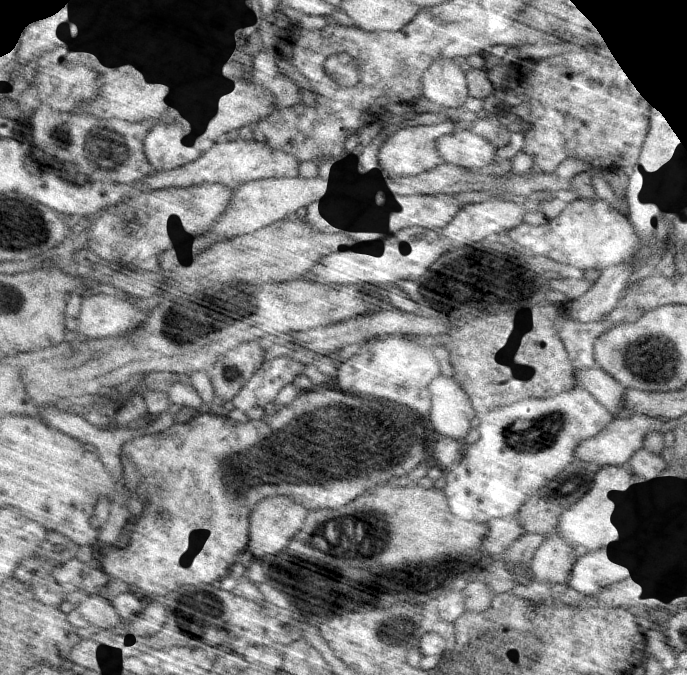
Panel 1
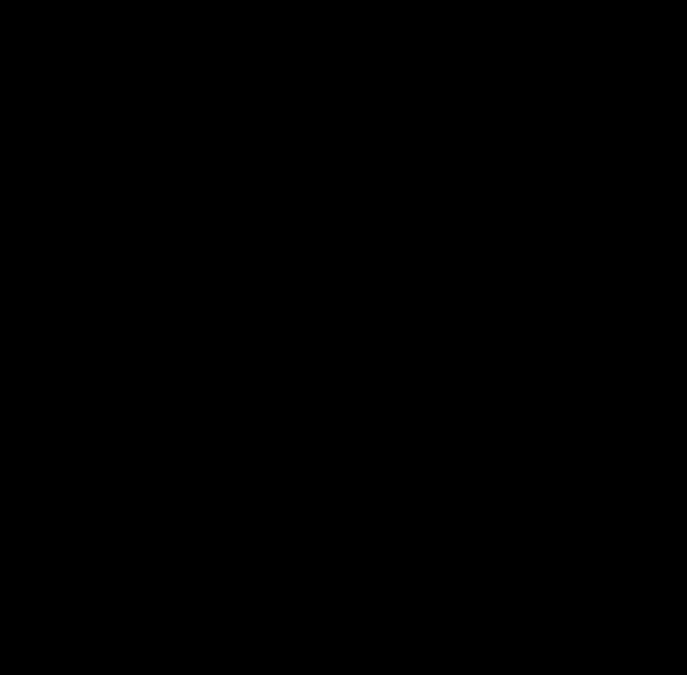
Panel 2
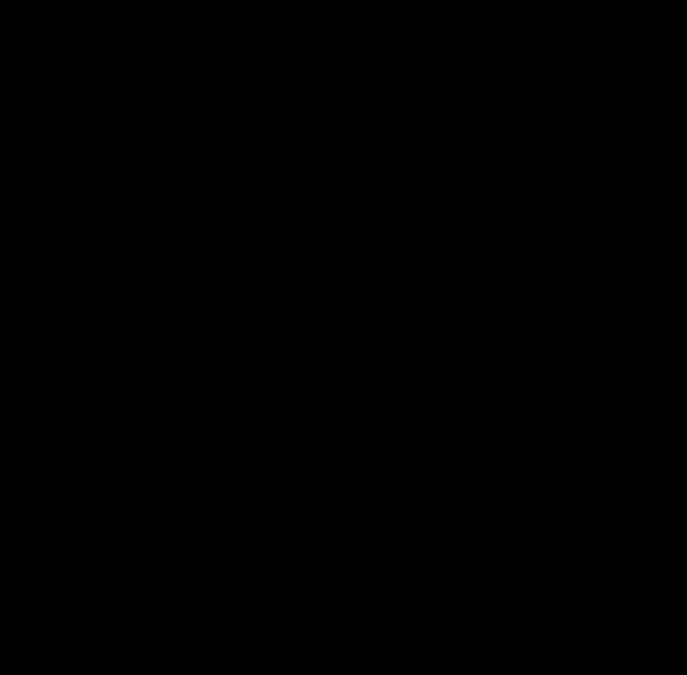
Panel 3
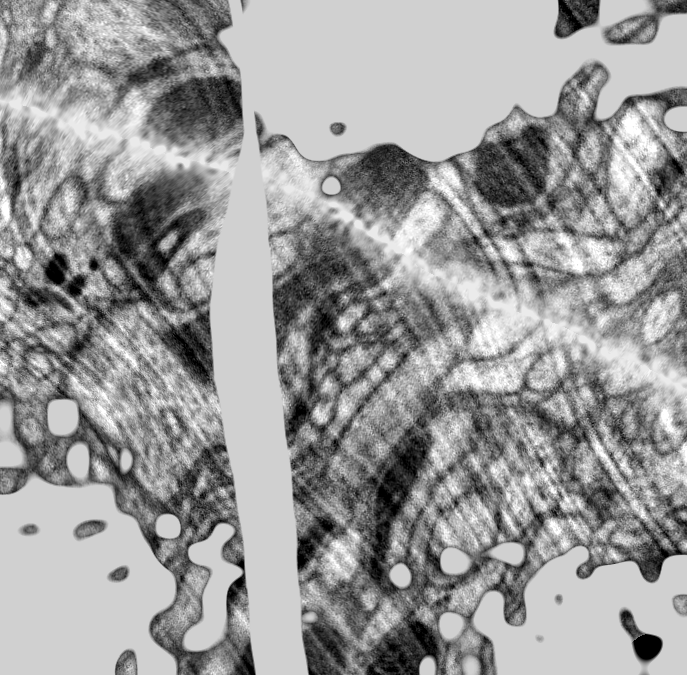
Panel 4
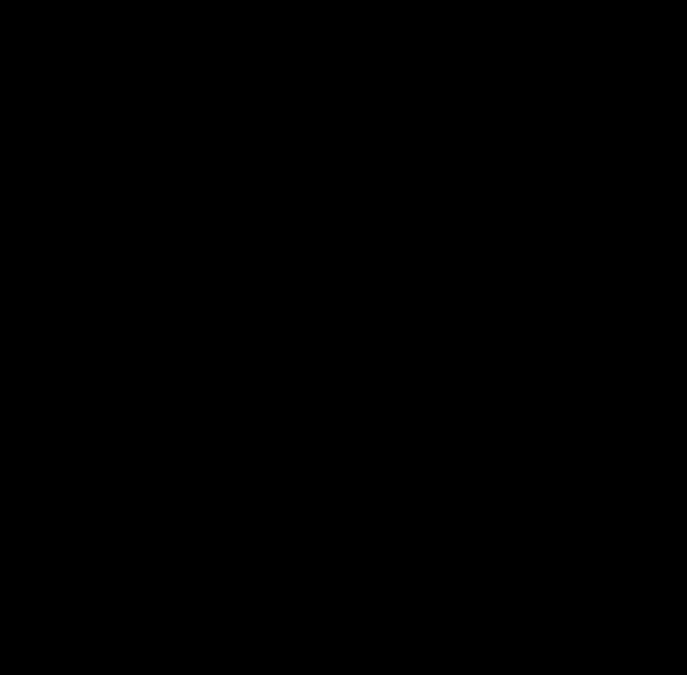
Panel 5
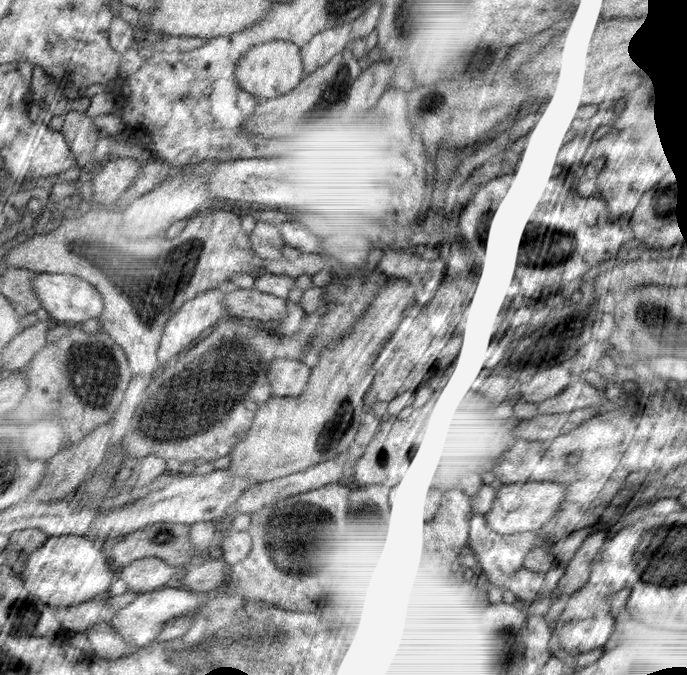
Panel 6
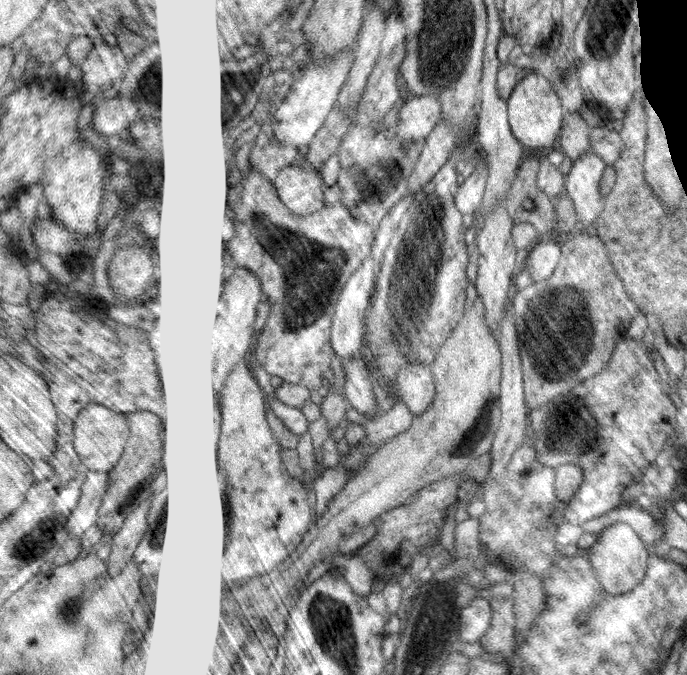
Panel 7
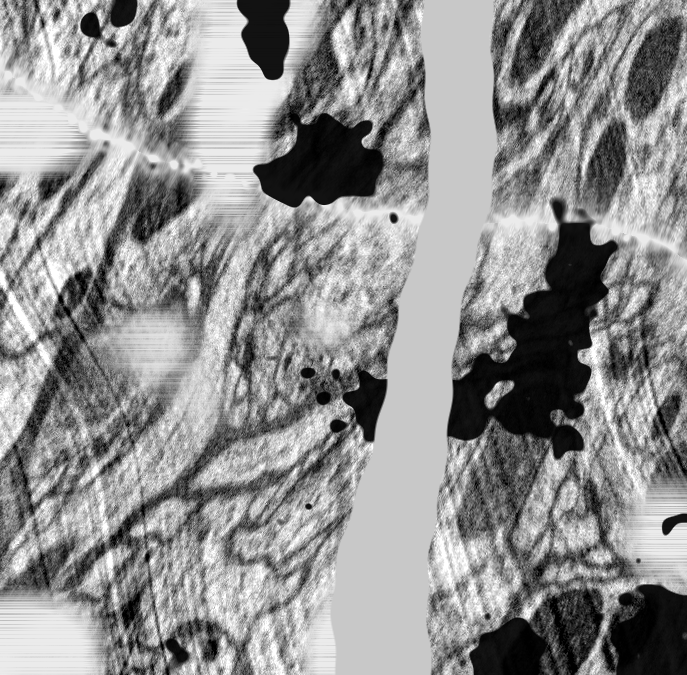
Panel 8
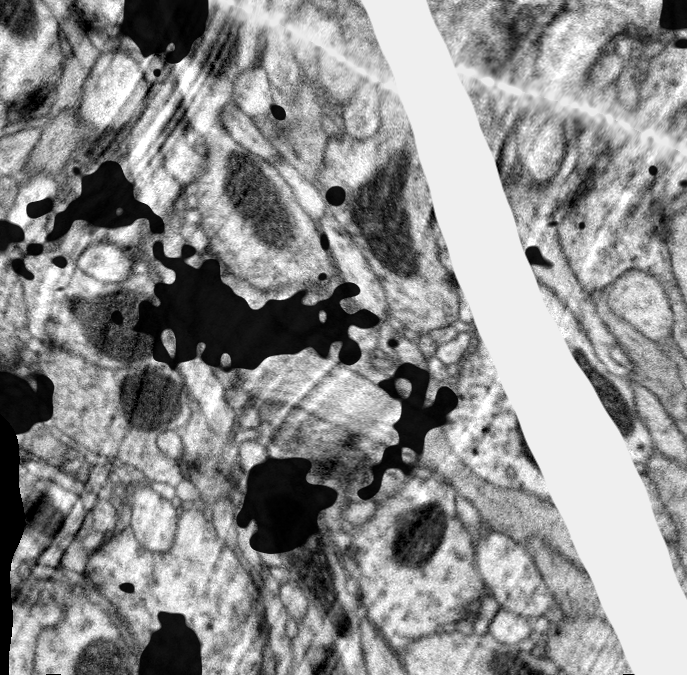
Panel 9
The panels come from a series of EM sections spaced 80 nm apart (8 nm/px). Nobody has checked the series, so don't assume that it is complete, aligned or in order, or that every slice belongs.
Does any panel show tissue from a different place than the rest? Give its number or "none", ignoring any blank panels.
8

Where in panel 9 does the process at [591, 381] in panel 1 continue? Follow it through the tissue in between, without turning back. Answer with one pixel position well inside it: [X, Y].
[252, 91]

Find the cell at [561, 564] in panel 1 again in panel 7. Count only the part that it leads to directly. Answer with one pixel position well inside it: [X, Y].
[550, 180]

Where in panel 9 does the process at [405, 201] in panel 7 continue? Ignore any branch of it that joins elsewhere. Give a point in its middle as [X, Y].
[308, 195]

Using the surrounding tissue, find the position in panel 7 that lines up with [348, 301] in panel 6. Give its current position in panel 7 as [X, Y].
[357, 460]

